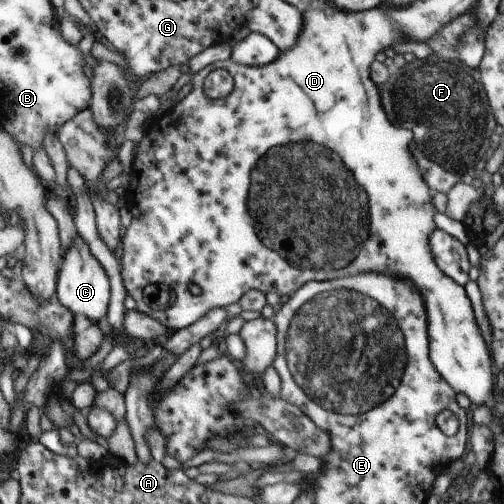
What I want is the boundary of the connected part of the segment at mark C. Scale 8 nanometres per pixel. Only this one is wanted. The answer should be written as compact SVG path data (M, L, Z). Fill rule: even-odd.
M79 236L75 237L71 244L64 250L62 268L58 274L58 301L74 314L83 314L91 323L97 324L99 318L103 318L107 310L107 298L109 298L107 275L103 272L98 259L91 254L90 247Z

